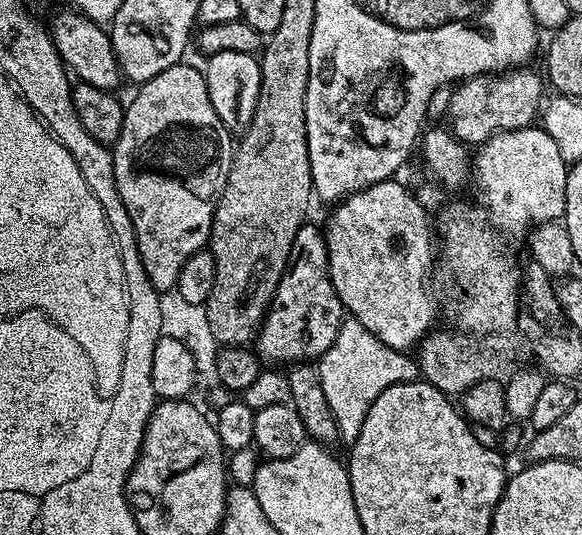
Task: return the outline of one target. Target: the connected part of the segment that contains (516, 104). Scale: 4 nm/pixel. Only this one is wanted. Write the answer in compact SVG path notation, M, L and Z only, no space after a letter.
M511 70L506 74L492 74L489 76L475 76L471 80L462 81L454 89L451 96L451 121L449 127L451 132L462 144L478 146L484 144L488 138L499 132L508 132L518 128L529 128L536 123L541 112L541 101L545 80L542 75L528 70Z

